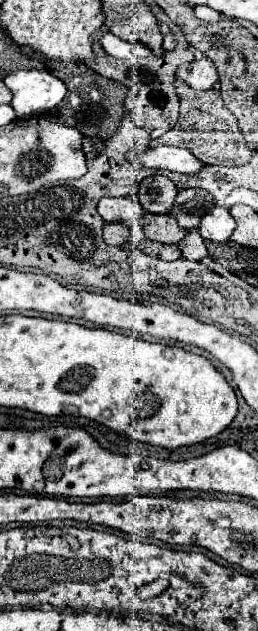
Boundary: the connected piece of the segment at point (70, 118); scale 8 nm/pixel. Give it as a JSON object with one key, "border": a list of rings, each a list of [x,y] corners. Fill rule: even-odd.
{"border":[[[48,62],[48,68],[54,76],[62,78],[68,86],[66,100],[56,108],[54,116],[48,116],[54,122],[64,122],[68,126],[78,128],[84,136],[108,140],[124,118],[124,102],[128,88],[122,82],[114,82],[110,78],[98,76],[86,64],[64,64],[64,62]]]}

